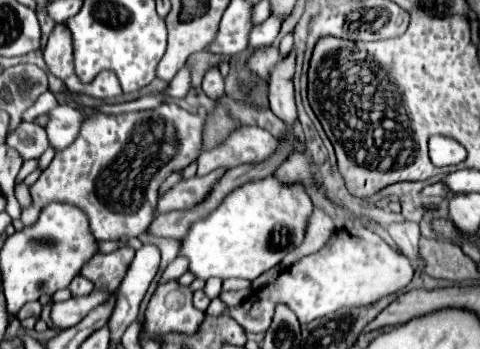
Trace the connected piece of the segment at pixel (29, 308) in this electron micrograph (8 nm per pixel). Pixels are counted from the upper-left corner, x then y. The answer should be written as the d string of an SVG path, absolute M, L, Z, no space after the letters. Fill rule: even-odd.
M39 301L28 302L18 312L18 318L22 321L30 316L39 316L41 311L42 306Z

